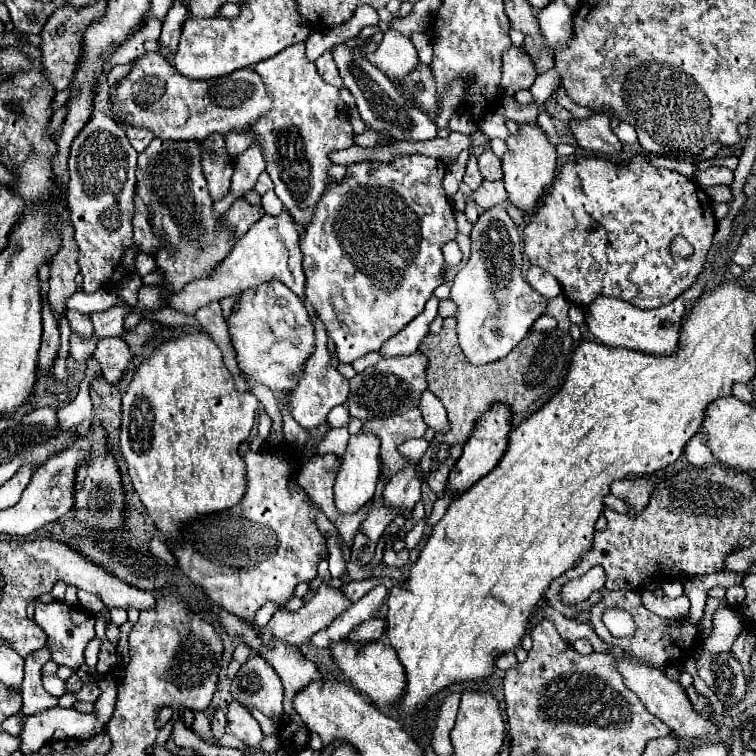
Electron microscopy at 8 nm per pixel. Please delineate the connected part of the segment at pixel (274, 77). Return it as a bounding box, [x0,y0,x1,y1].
[227,42,355,228]

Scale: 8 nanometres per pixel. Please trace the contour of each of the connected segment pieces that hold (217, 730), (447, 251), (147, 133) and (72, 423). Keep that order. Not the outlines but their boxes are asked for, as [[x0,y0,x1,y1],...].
[[211,710,227,740],[443,240,461,270],[125,126,155,152],[57,357,101,430]]

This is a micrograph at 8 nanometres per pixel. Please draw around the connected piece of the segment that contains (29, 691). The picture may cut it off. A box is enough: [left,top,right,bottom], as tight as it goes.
[21,644,57,724]

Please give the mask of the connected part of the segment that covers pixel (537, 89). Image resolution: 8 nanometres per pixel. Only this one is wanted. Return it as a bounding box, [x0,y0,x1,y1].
[529,68,559,104]

